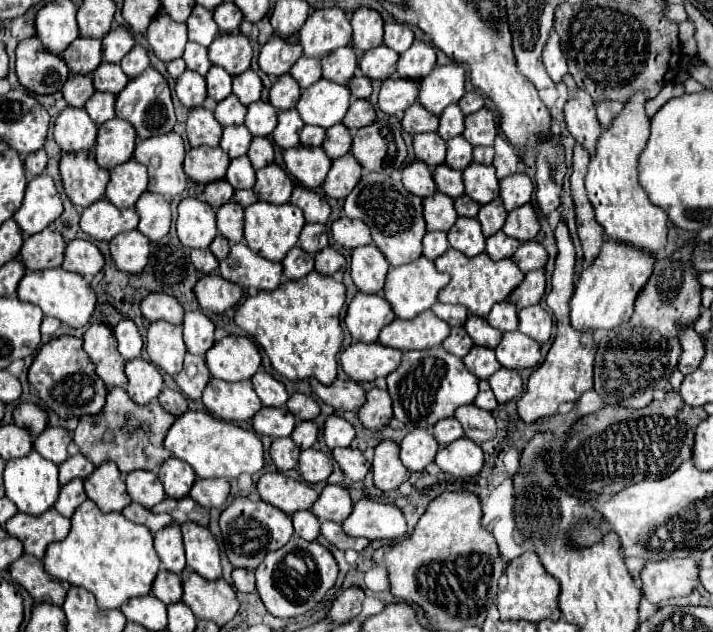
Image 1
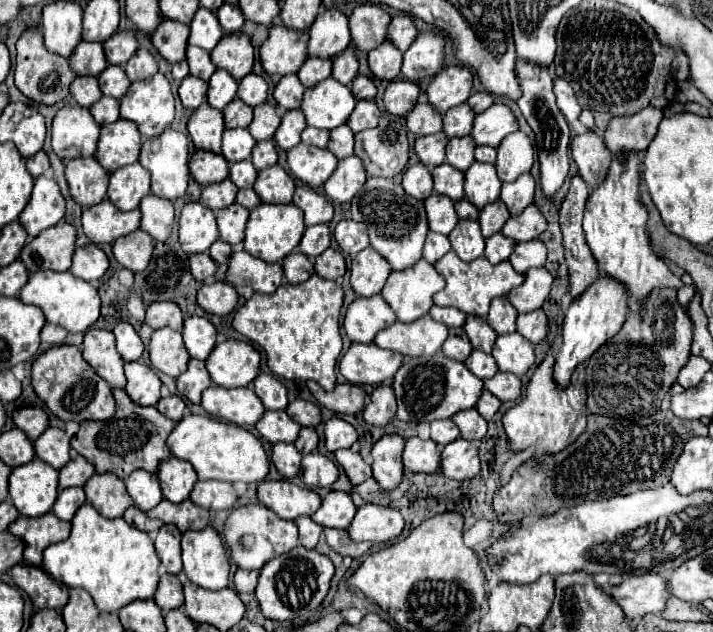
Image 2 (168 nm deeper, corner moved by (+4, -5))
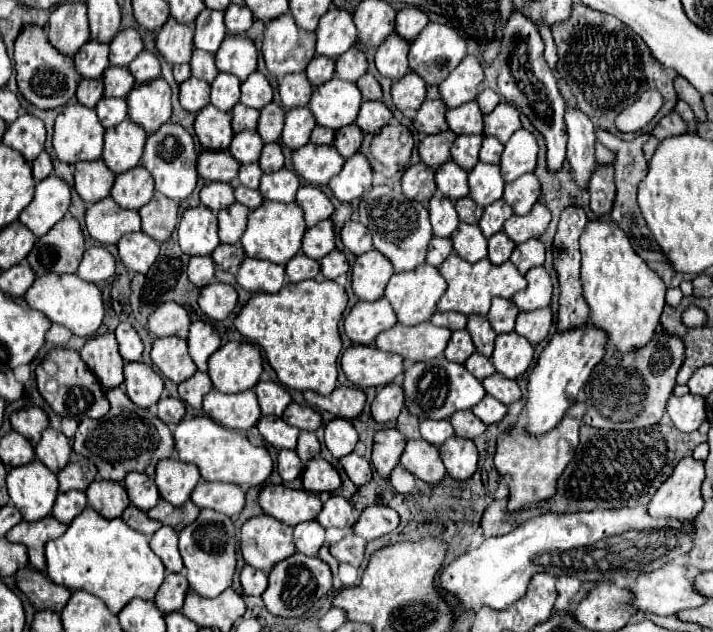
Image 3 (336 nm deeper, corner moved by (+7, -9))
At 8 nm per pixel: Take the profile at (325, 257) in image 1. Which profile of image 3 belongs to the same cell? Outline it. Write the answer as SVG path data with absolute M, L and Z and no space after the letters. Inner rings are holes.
M337 249L321 259L321 275L325 279L337 279L339 275L347 273L347 269L349 269L349 263L347 263L345 255Z

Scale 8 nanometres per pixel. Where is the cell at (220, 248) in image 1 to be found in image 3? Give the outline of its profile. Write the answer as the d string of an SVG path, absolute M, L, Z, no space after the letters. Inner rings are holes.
M221 243L215 251L213 251L213 261L225 269L225 271L231 271L231 269L237 269L239 263L243 261L243 249L237 249L235 245L225 245Z

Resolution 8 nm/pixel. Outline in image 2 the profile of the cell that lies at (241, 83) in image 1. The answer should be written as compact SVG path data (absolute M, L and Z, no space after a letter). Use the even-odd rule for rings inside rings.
M250 73L244 79L240 79L238 83L238 99L242 99L244 103L256 107L262 105L268 97L268 83L264 81L262 75Z

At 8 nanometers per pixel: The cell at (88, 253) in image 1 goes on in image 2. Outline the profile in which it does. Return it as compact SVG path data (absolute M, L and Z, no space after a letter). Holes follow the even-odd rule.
M98 245L78 247L74 251L70 273L86 281L98 281L108 271L108 257Z

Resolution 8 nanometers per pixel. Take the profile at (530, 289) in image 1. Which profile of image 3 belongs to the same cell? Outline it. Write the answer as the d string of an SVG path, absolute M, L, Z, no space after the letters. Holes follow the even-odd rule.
M535 267L529 269L527 275L527 287L523 291L519 291L513 301L521 311L535 311L535 309L543 309L551 303L551 277L547 275L545 267Z

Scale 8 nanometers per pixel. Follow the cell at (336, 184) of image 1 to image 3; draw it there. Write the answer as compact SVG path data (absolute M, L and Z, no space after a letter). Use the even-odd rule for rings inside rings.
M361 153L349 157L343 169L329 181L331 193L343 201L351 203L359 199L367 189L371 189L371 167Z

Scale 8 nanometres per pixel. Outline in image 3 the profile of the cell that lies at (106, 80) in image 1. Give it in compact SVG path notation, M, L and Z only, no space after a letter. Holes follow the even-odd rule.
M111 65L103 73L103 85L105 85L105 91L103 91L105 97L127 97L129 91L133 89L135 81L133 81L127 67L113 67Z

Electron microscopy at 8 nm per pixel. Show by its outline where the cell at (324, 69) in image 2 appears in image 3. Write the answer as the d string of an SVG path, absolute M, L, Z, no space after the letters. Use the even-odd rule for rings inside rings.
M315 55L311 59L311 63L307 65L307 69L305 69L305 75L307 75L309 83L315 87L315 85L321 85L321 83L325 83L325 81L329 81L333 77L331 69L335 73L335 59Z

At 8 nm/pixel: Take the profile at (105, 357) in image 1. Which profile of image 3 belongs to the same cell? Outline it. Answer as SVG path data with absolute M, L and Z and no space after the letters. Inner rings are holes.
M105 333L89 339L79 353L81 353L81 359L95 373L99 383L103 385L103 389L115 389L123 385L125 363L117 351L117 341L113 333Z

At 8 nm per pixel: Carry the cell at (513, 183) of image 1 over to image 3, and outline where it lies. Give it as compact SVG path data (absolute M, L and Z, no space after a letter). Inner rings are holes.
M527 173L505 185L503 199L511 205L515 215L527 215L541 195L541 185L533 173Z

